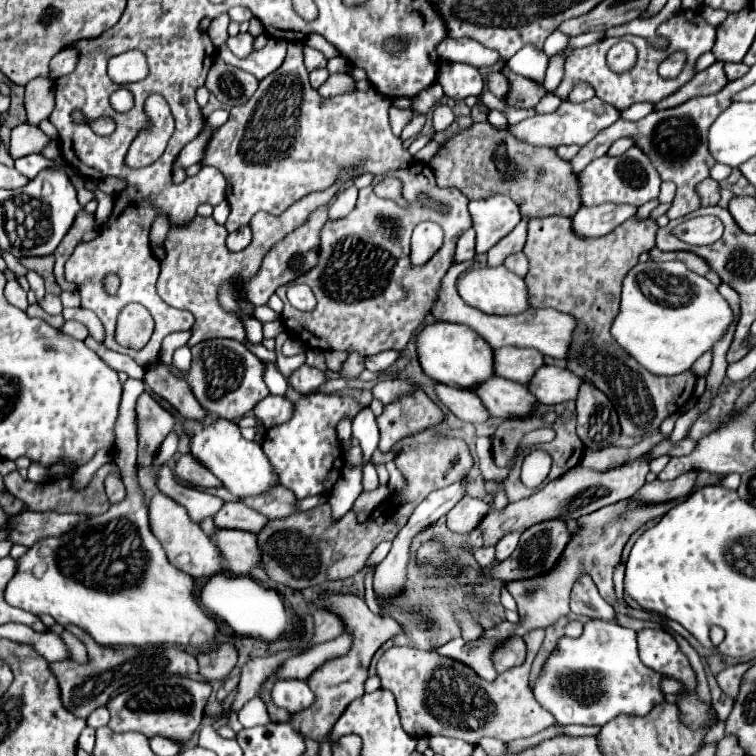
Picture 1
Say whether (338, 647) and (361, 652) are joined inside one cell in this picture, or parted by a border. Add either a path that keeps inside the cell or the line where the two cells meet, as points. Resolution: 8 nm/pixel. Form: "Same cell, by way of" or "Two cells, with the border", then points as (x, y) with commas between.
Two cells, with the border (307, 681), (326, 662), (348, 654), (353, 644), (353, 636), (348, 631), (345, 631)

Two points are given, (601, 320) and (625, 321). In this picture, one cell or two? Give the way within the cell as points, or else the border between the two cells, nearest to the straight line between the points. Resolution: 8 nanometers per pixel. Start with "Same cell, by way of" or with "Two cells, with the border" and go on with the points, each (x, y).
Two cells, with the border (639, 263), (623, 279), (619, 312), (612, 324), (611, 335), (621, 346), (621, 349), (631, 354), (652, 374), (675, 376), (676, 374), (688, 371)

